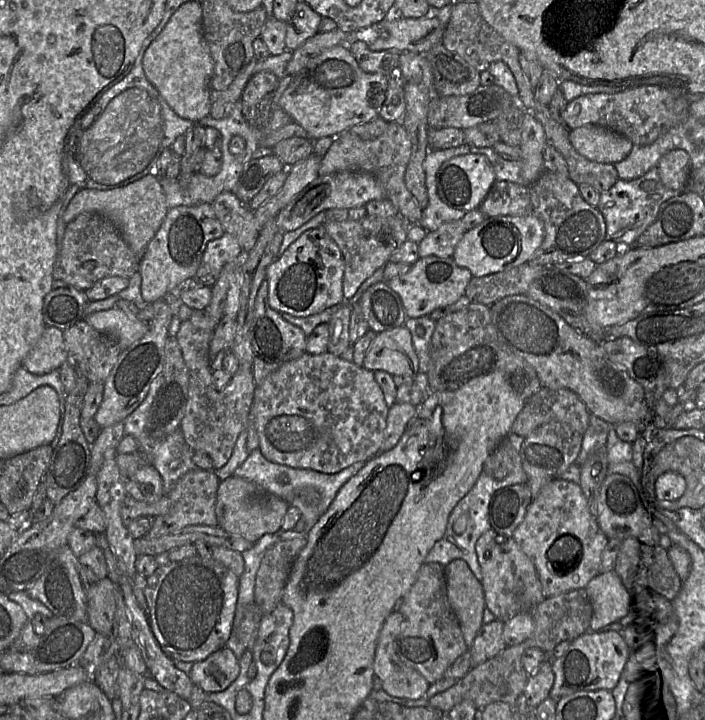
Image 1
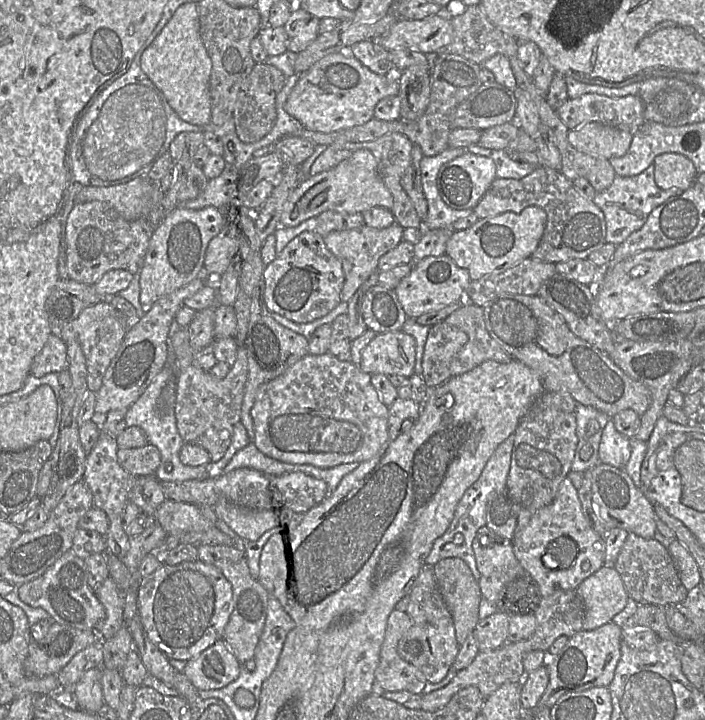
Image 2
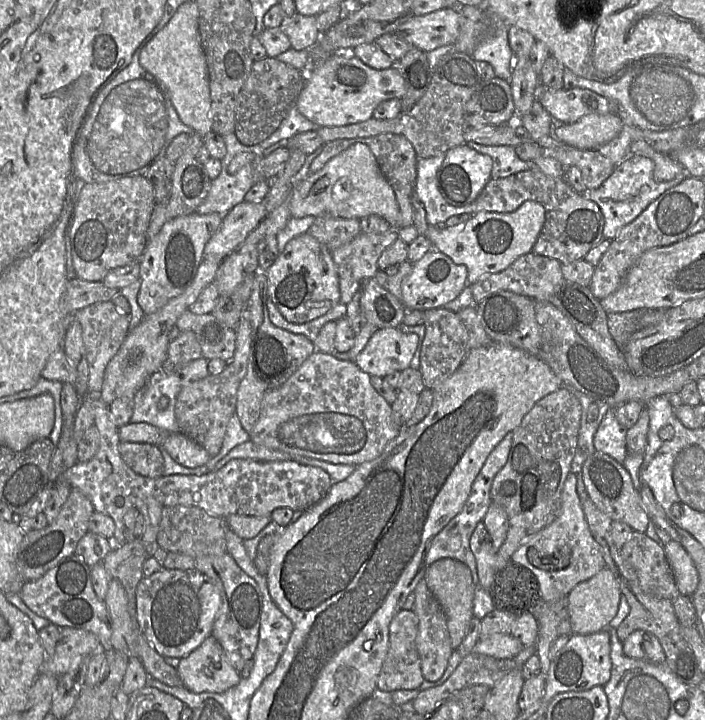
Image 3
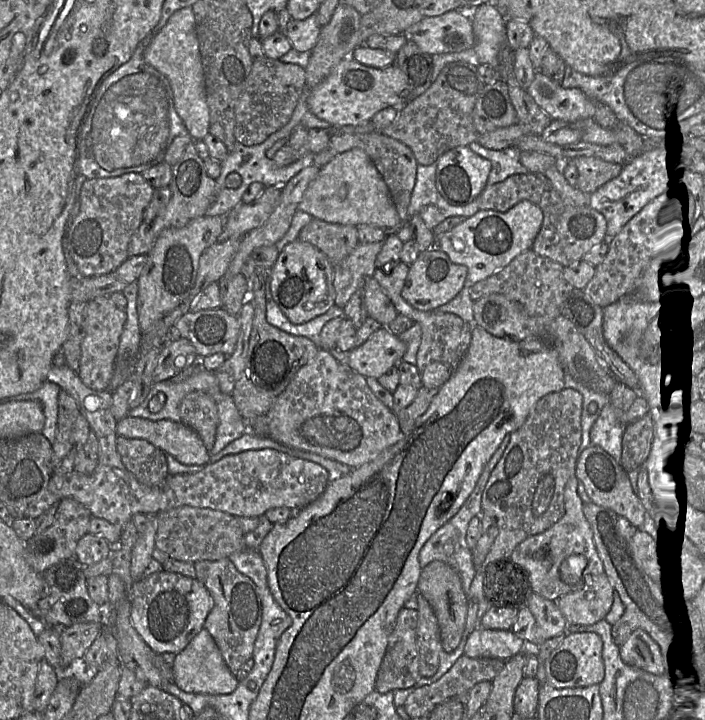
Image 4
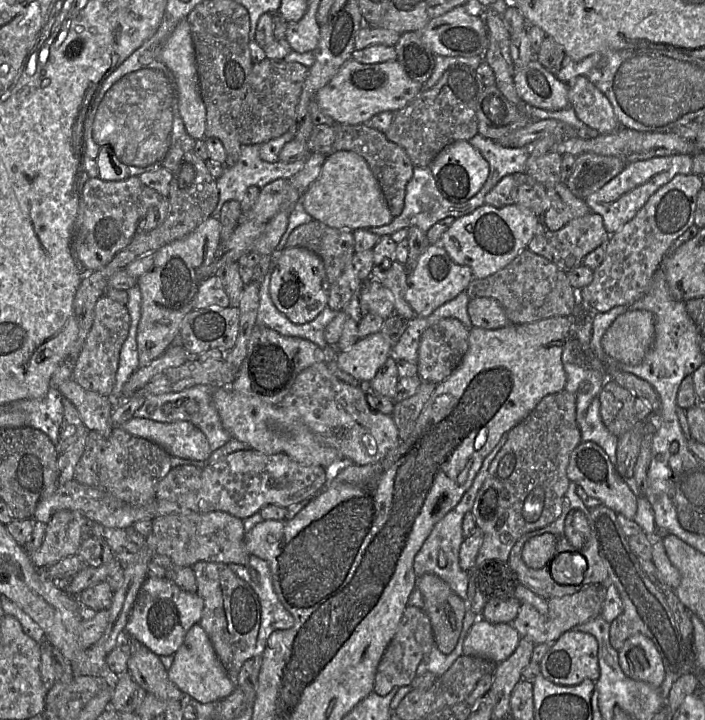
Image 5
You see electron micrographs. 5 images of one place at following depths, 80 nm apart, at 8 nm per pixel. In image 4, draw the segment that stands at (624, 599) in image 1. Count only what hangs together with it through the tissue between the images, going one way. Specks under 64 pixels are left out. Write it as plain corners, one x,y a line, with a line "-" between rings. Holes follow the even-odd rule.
605,573
587,580
585,585
557,600
569,625
589,626
605,619
613,604
614,588

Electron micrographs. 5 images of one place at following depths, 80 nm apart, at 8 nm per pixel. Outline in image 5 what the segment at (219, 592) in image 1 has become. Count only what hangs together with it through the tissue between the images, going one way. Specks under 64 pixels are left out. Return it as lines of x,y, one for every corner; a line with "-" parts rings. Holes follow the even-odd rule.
147,577
137,594
132,610
128,616
128,620
125,625
125,634
127,637
142,643
158,656
174,655
182,645
189,629
193,625
199,624
203,613
203,607
203,599
197,593
190,593
181,589
166,577

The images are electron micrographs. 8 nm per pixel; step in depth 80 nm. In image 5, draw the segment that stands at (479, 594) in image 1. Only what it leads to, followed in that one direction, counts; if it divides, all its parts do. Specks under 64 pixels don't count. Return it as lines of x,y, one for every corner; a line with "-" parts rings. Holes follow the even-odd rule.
435,574
419,577
417,588
424,601
423,610
432,625
435,645
448,655
459,641
467,603

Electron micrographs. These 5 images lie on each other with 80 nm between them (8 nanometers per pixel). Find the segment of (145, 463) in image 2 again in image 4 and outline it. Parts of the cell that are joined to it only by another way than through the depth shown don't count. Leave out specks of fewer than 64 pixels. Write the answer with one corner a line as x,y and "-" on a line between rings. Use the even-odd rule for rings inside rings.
116,438
117,451
126,469
143,485
160,485
169,476
166,454
143,439

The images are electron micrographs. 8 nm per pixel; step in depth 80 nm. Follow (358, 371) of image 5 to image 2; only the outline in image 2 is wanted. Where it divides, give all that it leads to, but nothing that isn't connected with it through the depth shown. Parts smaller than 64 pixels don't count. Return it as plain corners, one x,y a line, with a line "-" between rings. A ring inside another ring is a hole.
401,330
377,334
362,351
359,368
370,375
401,375
406,378
414,374
416,342

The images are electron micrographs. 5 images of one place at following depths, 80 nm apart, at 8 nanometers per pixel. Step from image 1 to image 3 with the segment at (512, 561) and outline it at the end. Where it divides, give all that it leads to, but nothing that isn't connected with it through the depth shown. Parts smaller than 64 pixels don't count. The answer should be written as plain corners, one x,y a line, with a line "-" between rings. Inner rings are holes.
483,522
477,524
471,535
470,548
476,562
479,579
478,584
489,591
496,574
502,570
511,559
504,559
498,554
498,550
494,550
490,535

